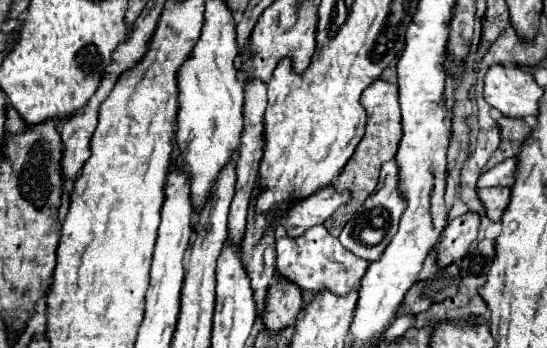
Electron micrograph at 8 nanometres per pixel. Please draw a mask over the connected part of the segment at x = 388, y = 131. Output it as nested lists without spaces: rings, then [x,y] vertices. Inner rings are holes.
[[[377,78],[361,96],[361,104],[365,104],[367,110],[367,126],[365,126],[365,136],[359,142],[355,154],[349,158],[349,164],[345,164],[341,176],[333,182],[333,186],[337,190],[351,190],[353,198],[339,208],[331,220],[325,222],[325,228],[331,232],[331,236],[339,236],[339,232],[343,230],[343,226],[347,224],[347,220],[361,208],[361,204],[365,202],[365,198],[375,190],[377,186],[377,176],[379,170],[383,166],[383,162],[395,158],[399,140],[401,140],[401,114],[399,114],[399,88],[397,84],[391,84],[383,78]]]

